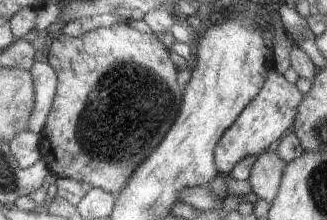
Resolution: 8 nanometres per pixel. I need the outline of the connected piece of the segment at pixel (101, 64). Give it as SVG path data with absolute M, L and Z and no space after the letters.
M117 24L117 26L111 26L111 28L101 28L99 26L99 28L91 30L89 34L83 34L81 38L73 38L73 36L67 36L67 34L57 34L53 38L51 48L49 48L47 62L57 70L59 90L57 90L57 98L53 102L53 110L49 114L47 126L41 132L41 154L43 154L43 160L49 168L49 172L55 174L57 178L71 178L71 180L79 180L79 182L85 182L85 184L93 184L95 188L103 188L107 192L119 192L121 194L127 188L127 184L131 182L133 174L153 156L153 152L161 146L161 142L165 142L167 134L173 130L173 126L177 124L177 118L181 116L181 108L185 104L185 86L179 80L179 66L177 66L173 56L175 54L157 38L155 32L143 34L143 32L133 30L127 24Z

